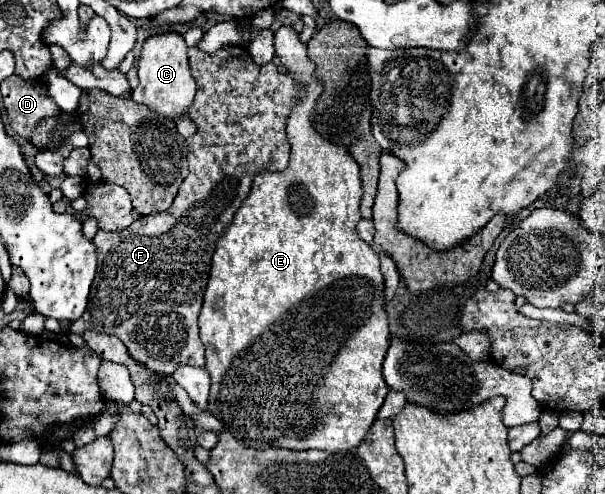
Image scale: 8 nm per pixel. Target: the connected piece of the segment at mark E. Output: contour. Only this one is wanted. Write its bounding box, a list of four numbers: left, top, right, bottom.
[199,26,389,452]

